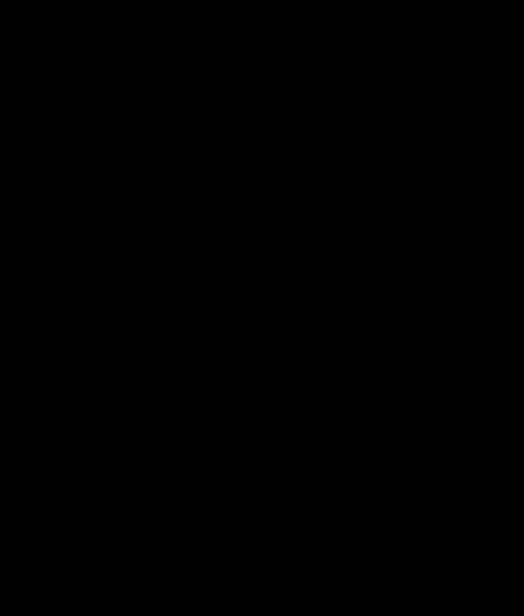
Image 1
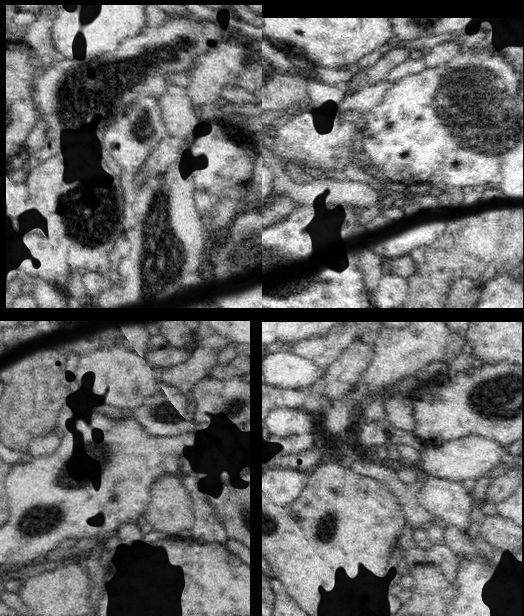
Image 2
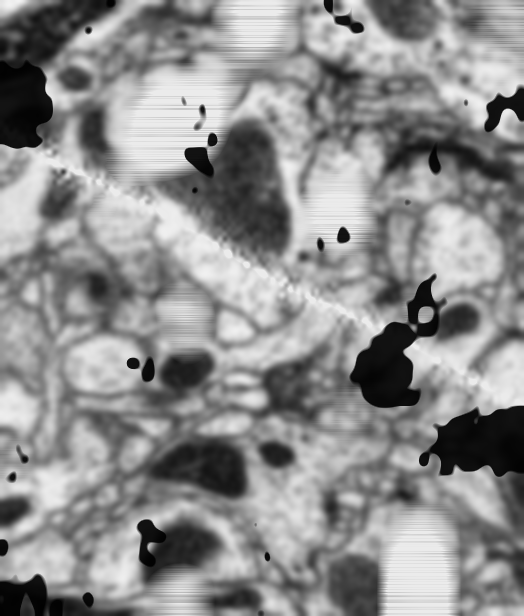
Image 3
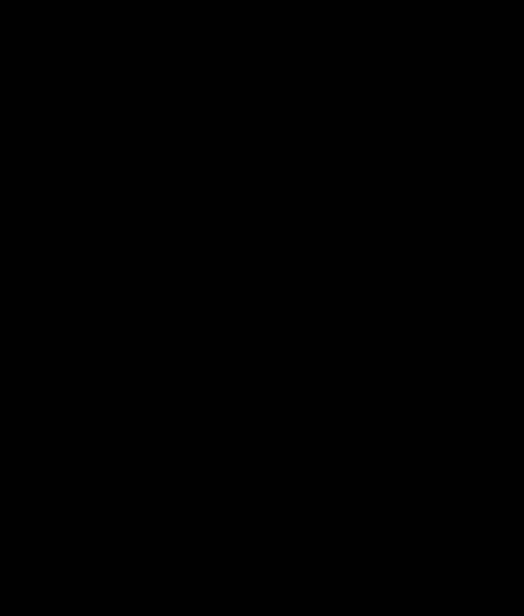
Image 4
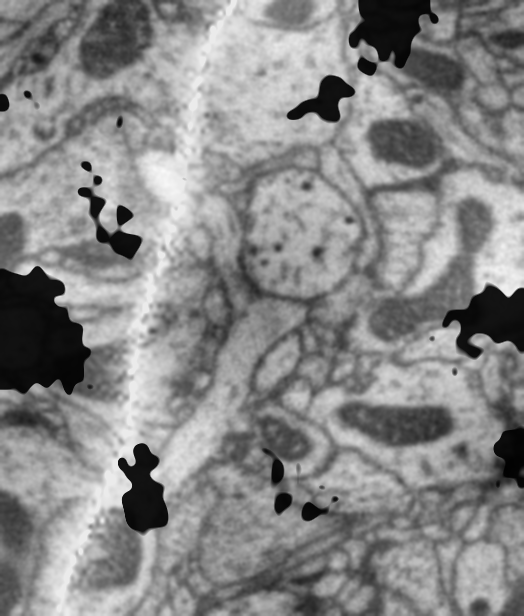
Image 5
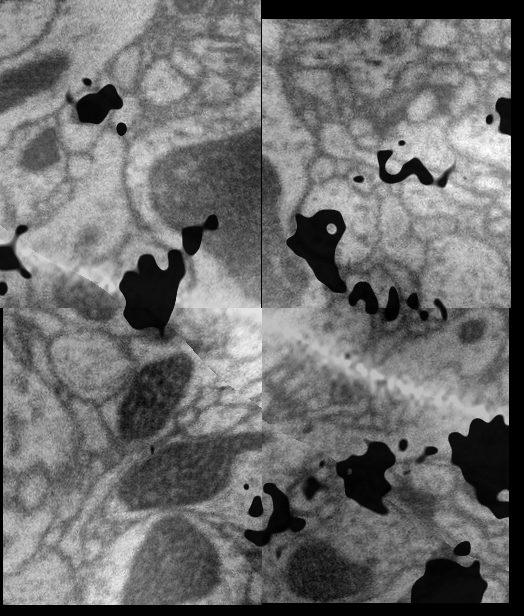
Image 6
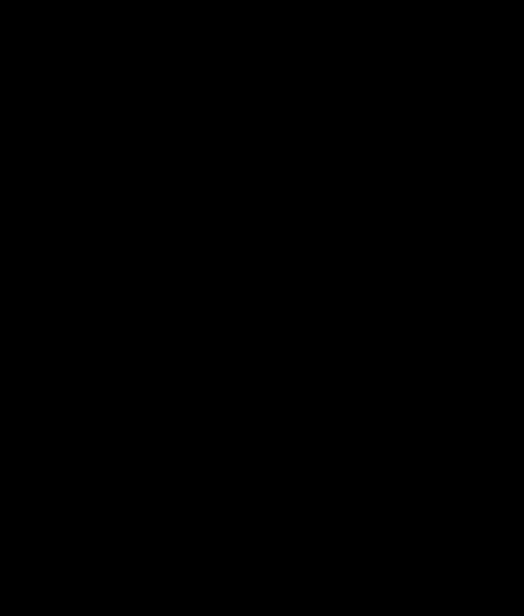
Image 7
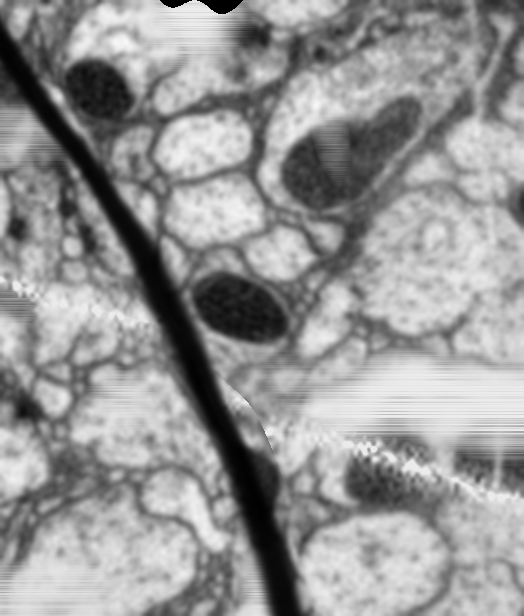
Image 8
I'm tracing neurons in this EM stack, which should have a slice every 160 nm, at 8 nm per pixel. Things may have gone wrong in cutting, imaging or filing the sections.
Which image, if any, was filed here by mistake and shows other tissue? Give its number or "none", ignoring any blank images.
8

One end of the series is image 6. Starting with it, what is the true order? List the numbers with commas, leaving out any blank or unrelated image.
6, 3, 2, 5

